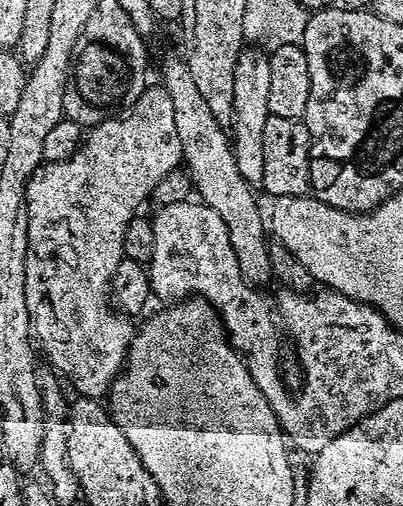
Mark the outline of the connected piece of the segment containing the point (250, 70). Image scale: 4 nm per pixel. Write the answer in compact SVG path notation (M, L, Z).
M246 48L239 54L236 60L236 72L232 80L232 92L234 93L234 121L232 123L232 145L236 156L236 168L240 168L240 176L251 184L261 183L264 176L264 120L268 120L270 109L268 108L269 57L261 49Z

